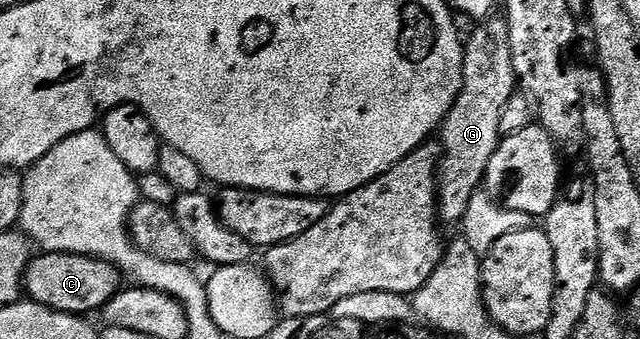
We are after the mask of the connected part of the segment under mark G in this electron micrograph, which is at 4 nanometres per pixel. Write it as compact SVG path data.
M490 18L483 26L477 26L473 37L468 37L463 66L461 93L453 108L445 115L439 137L439 216L442 221L464 221L471 198L482 187L485 171L501 143L501 119L503 110L511 102L519 85L511 58L508 19Z

